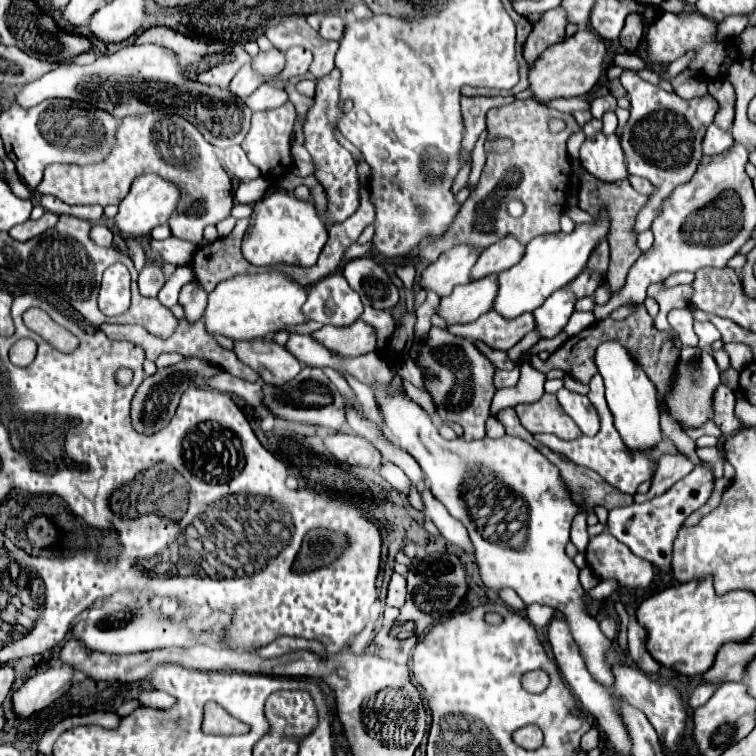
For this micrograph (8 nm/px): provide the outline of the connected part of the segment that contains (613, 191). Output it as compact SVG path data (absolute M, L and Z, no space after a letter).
M588 172L582 174L580 178L580 194L578 194L578 206L582 210L586 210L590 216L600 216L602 210L608 212L610 218L610 232L608 232L608 244L610 244L610 268L608 268L608 284L614 292L618 292L624 282L626 282L626 274L630 270L630 266L638 260L640 256L640 248L636 246L636 234L634 234L634 222L636 222L636 214L640 212L640 208L644 206L648 198L644 194L638 194L628 180L618 180L618 182L602 182L592 178Z

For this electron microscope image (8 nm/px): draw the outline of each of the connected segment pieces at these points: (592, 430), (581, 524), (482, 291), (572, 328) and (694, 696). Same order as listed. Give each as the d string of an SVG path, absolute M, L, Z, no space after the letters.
M566 388L558 390L556 396L558 396L558 402L562 404L564 412L578 424L578 428L582 430L582 434L596 436L596 432L600 430L600 418L598 418L596 408L588 400L588 396L570 392Z
M579 511L571 524L570 540L577 550L585 553L590 536L587 532L587 512Z
M486 276L482 280L456 286L454 292L440 300L438 316L452 324L468 324L478 320L478 316L486 314L492 308L492 300L496 298L496 276Z
M573 312L569 323L565 326L563 331L565 331L569 337L575 336L595 323L595 320L593 312Z
M700 684L692 694L690 694L690 698L688 698L688 706L692 708L692 710L696 710L698 706L702 706L702 704L706 704L706 700L712 696L712 692L716 690L716 686L714 684Z

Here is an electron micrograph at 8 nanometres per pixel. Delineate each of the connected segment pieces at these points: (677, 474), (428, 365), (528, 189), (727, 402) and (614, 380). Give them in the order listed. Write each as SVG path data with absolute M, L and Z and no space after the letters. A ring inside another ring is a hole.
M678 452L678 454L662 454L660 462L658 462L656 476L652 480L650 492L648 494L636 494L634 500L636 502L646 502L646 500L652 500L654 496L664 494L674 482L678 482L680 478L684 478L692 470L694 470L692 460L688 456L684 456L682 452Z
M432 328L426 346L422 348L420 366L424 368L426 390L438 406L438 418L448 418L464 428L464 440L478 440L486 436L484 422L490 416L490 404L496 392L492 382L496 366L476 348L468 338L454 336L448 330Z
M514 100L512 104L492 108L486 114L486 126L490 138L512 138L512 150L506 154L488 154L482 176L476 188L470 192L468 200L462 204L462 210L458 212L452 228L442 238L428 242L424 248L420 248L418 260L434 262L440 254L458 244L468 244L484 250L508 234L516 236L520 244L528 244L540 234L560 232L560 216L566 208L564 204L568 204L568 184L572 174L566 142L574 132L580 130L574 116L562 114L554 108L540 108L534 100ZM552 118L566 120L566 130L560 134L552 134L548 130L548 122ZM508 200L520 200L524 204L522 218L512 218L508 214Z
M720 384L714 392L712 408L714 408L714 424L722 430L724 436L732 436L742 428L740 420L734 416L734 404L736 404L734 392L724 384Z
M616 340L604 342L596 350L596 364L606 386L606 400L614 414L616 430L620 432L624 444L632 452L650 452L662 440L660 430L660 410L658 392L654 384L644 376L644 370L634 362L634 358Z

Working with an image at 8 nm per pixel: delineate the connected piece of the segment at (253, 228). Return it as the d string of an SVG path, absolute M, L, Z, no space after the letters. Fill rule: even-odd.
M272 192L253 206L250 228L246 230L242 242L242 254L254 266L270 266L270 264L310 266L316 264L326 240L328 228L320 220L312 200L302 202L290 192Z

